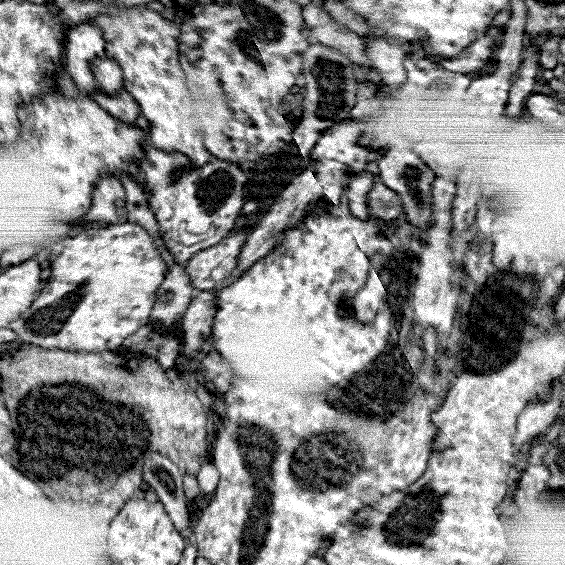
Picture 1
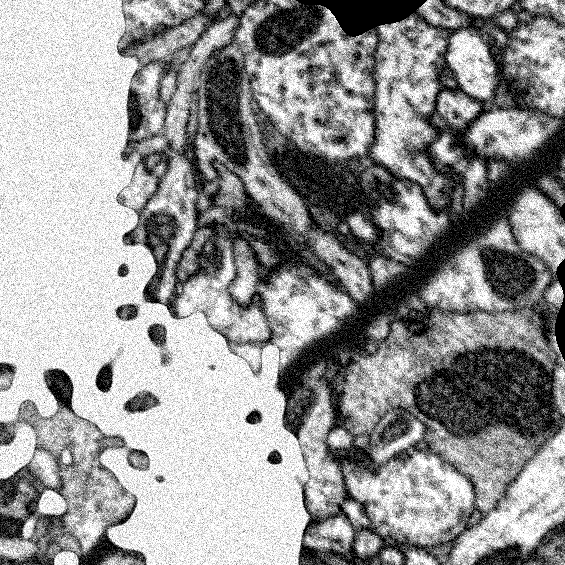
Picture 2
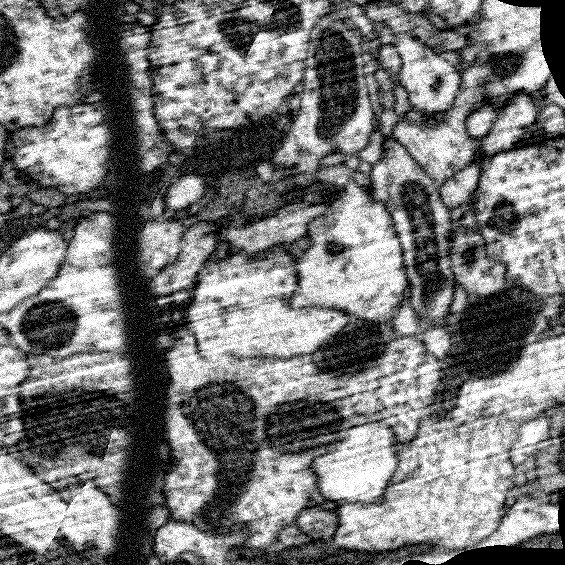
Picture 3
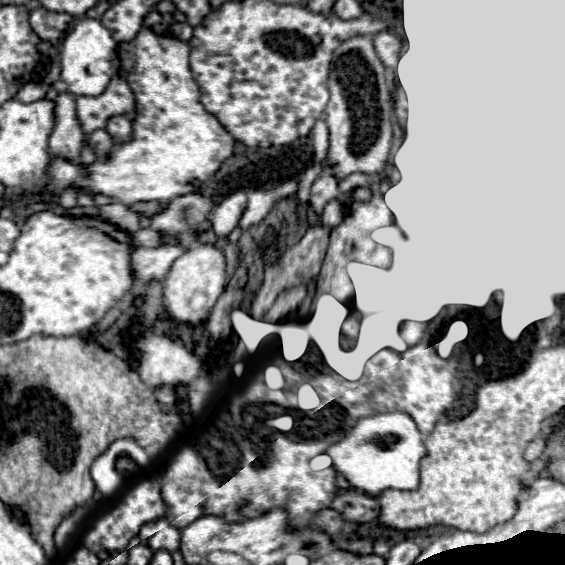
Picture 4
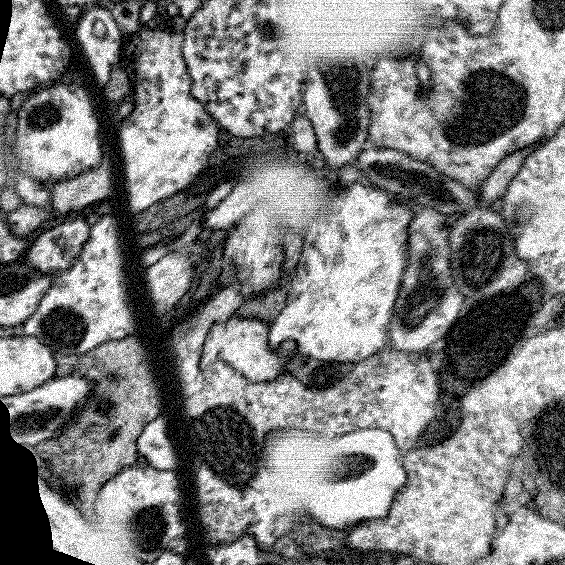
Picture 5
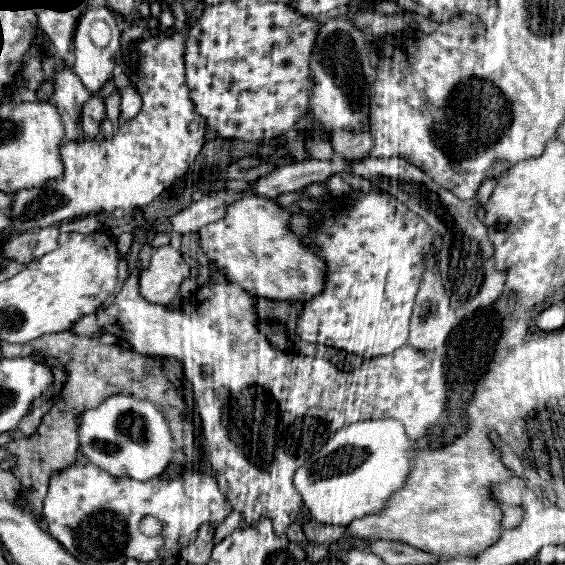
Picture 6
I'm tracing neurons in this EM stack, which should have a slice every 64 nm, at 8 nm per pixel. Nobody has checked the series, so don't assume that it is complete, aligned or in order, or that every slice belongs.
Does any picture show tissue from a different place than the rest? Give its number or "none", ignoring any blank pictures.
none

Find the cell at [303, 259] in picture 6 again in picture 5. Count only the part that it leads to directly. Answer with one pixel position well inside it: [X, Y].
[257, 241]

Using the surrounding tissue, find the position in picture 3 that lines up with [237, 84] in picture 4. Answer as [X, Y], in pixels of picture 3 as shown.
[197, 80]

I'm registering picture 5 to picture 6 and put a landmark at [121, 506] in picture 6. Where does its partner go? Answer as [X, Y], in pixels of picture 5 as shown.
[161, 499]

